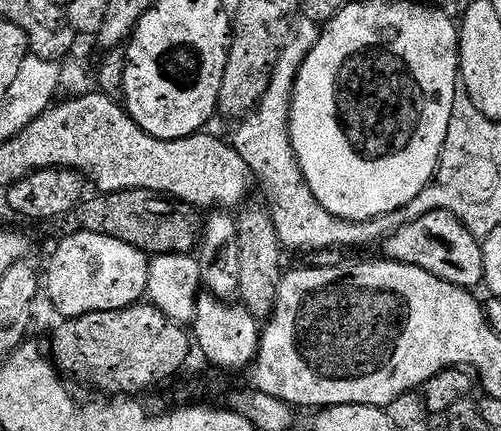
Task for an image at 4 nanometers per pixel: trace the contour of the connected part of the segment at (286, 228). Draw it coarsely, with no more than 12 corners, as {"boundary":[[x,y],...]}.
{"boundary":[[281,55],[233,148],[269,191],[286,253],[342,248],[289,137],[300,63]]}

